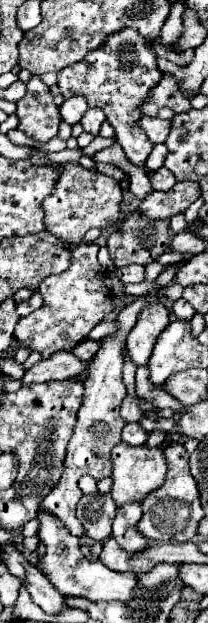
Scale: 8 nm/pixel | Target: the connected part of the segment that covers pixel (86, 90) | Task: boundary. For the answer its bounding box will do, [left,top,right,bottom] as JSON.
[57,28,163,164]

